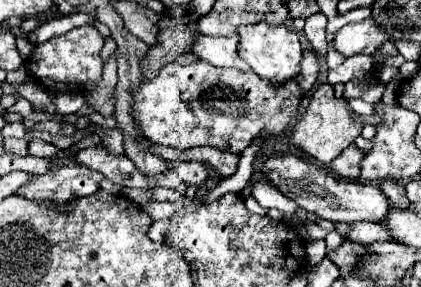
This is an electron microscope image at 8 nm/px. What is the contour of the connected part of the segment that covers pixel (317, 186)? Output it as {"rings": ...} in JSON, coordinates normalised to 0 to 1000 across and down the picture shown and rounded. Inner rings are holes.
{"rings":[[[646,540],[622,561],[618,603],[679,686],[698,693],[713,721],[751,742],[789,777],[841,777],[841,770],[898,770],[922,742],[917,679],[888,645],[860,645],[855,631],[798,624],[784,582],[732,568],[708,554],[708,540]]]}

